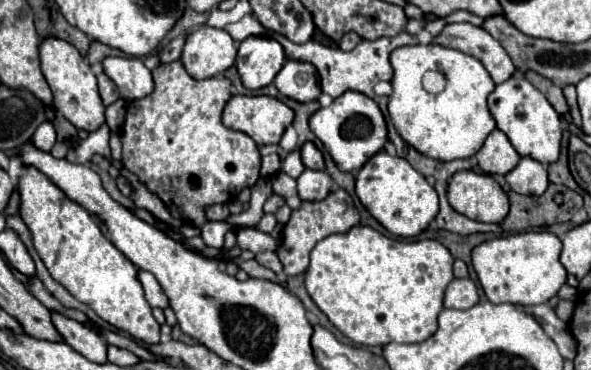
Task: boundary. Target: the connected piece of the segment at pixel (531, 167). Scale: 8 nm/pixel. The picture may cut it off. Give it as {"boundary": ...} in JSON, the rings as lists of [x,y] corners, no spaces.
{"boundary":[[[524,156],[518,166],[506,174],[506,182],[518,194],[540,196],[548,188],[548,172],[544,164]]]}

